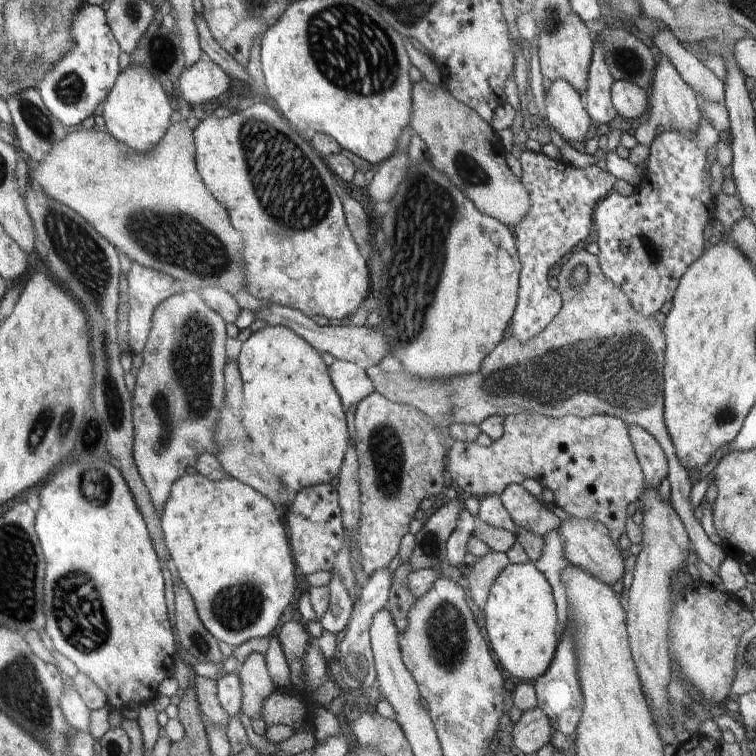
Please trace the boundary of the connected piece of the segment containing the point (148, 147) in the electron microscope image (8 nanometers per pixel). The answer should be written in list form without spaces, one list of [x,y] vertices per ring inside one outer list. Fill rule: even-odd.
[[[130,64],[118,73],[114,86],[103,102],[102,116],[106,124],[103,129],[136,152],[153,151],[172,123],[173,110],[170,102],[162,85],[145,66]]]

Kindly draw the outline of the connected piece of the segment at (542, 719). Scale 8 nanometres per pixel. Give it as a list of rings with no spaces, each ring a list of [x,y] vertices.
[[[540,707],[524,711],[513,726],[513,744],[516,751],[524,754],[538,752],[542,746],[558,742],[556,731],[551,727],[549,718]]]

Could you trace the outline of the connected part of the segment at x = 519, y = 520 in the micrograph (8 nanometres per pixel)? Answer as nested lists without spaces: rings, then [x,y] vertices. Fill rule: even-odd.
[[[521,484],[508,485],[500,498],[504,508],[516,523],[517,528],[512,529],[516,536],[520,529],[528,529],[543,536],[548,531],[558,531],[563,523]]]

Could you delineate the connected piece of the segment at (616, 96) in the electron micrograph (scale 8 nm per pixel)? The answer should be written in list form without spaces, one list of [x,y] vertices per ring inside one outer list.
[[[614,81],[611,86],[611,101],[617,114],[624,118],[638,118],[648,110],[646,91],[632,82]]]

